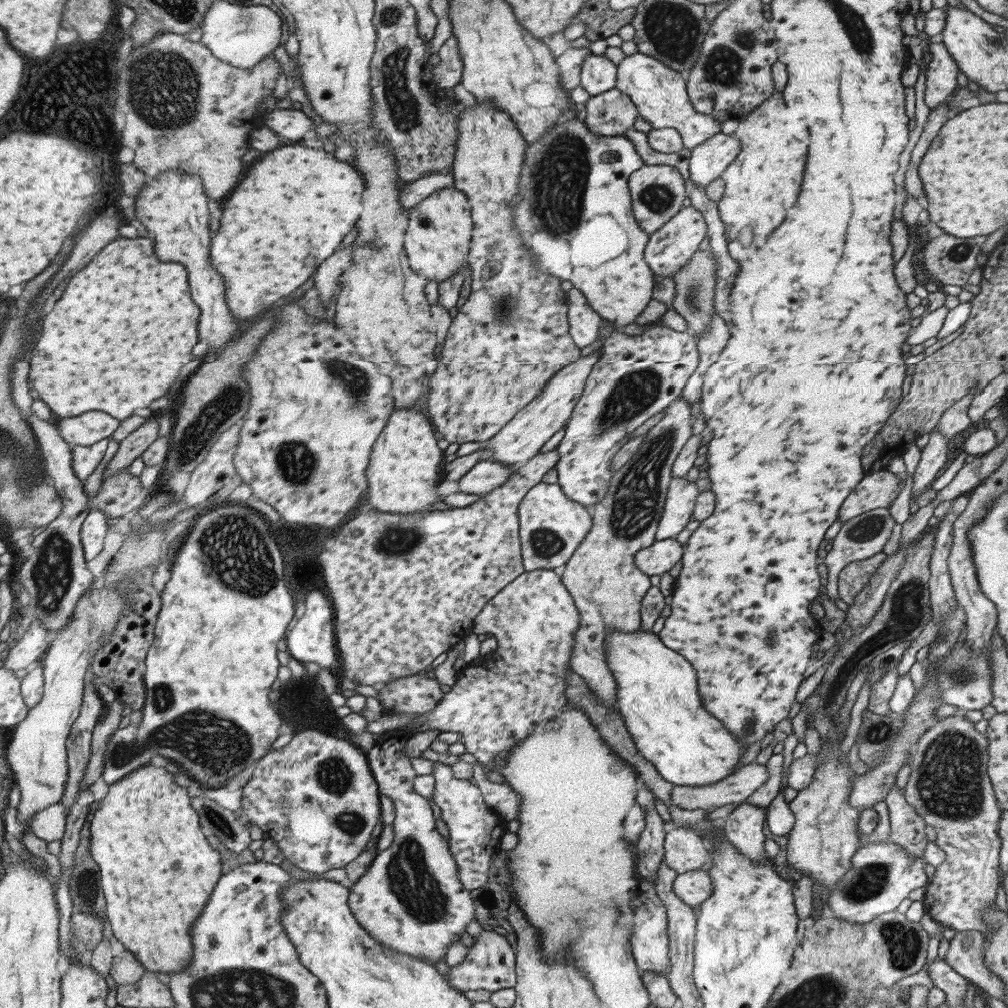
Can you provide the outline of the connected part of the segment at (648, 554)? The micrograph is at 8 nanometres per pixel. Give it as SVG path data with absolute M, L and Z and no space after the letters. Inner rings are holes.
M676 538L656 539L652 546L645 544L644 550L635 554L635 563L649 577L660 576L674 568L682 557L682 544Z

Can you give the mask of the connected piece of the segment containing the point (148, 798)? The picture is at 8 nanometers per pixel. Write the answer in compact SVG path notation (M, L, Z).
M151 763L135 768L130 771L124 778L113 785L108 786L106 796L100 801L100 806L95 810L94 814L90 814L91 823L90 831L90 857L94 859L98 868L100 868L100 885L102 892L105 894L105 916L108 920L108 931L112 932L116 940L122 942L126 951L130 951L143 965L147 973L161 976L168 974L180 974L184 972L189 962L192 962L192 941L191 928L196 918L202 914L204 906L210 900L210 893L218 884L222 871L222 857L210 846L207 840L207 832L202 828L199 822L199 814L191 805L191 798L186 787L179 786L174 781L174 775L166 769L166 767L156 767Z

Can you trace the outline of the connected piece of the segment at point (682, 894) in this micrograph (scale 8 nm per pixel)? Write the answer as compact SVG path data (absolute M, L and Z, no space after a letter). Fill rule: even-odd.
M700 869L680 874L674 880L673 891L684 905L695 907L702 905L713 894L712 879L708 872Z

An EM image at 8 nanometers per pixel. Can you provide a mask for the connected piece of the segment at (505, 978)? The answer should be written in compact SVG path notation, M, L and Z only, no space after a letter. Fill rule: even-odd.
M484 927L475 940L476 942L469 947L464 960L458 966L452 966L448 970L450 973L449 985L464 993L468 990L489 990L493 993L515 987L517 984L516 952L512 949L513 941L489 927Z

